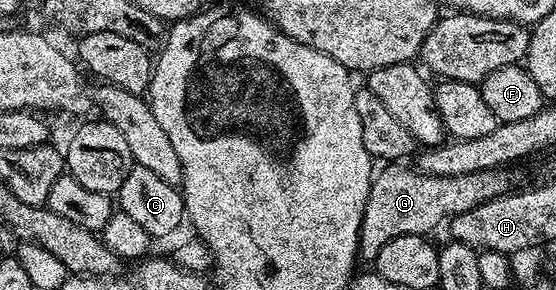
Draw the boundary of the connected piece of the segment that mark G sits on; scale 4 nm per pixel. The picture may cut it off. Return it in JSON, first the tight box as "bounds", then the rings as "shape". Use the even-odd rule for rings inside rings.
{"bounds":[358,163,513,261],"shape":[[[399,163],[389,164],[392,165],[382,169],[381,172],[379,169],[372,178],[372,189],[368,195],[360,227],[358,256],[361,261],[375,261],[378,250],[394,238],[402,238],[406,234],[428,236],[439,226],[440,220],[447,221],[482,202],[490,202],[505,195],[513,187],[507,171],[498,168],[461,176],[435,176],[412,166],[399,168],[396,165]]]}

